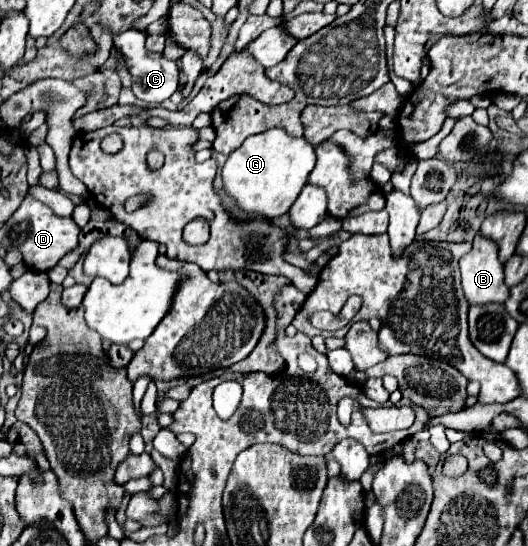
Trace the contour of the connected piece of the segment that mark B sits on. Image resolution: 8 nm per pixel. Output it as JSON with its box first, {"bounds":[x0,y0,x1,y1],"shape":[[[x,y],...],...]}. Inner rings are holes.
{"bounds":[460,234,508,304],"shape":[[[480,234],[474,238],[472,250],[460,260],[462,290],[470,304],[506,302],[508,286],[504,284],[504,266],[498,260],[496,244]]]}

